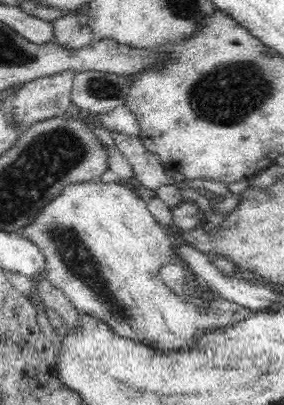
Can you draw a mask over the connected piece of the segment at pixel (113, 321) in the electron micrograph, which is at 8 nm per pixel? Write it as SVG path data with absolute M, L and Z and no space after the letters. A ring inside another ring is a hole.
M95 180L71 184L37 214L33 223L22 229L20 234L29 238L45 258L45 279L60 289L79 312L107 325L107 330L115 336L141 342L161 354L190 350L201 334L238 324L251 317L253 312L250 309L223 299L206 283L198 280L177 246L173 246L165 228L149 213L147 202L127 186ZM175 262L183 264L187 270L183 276L185 286L189 288L189 297L175 293L159 275L163 266Z

